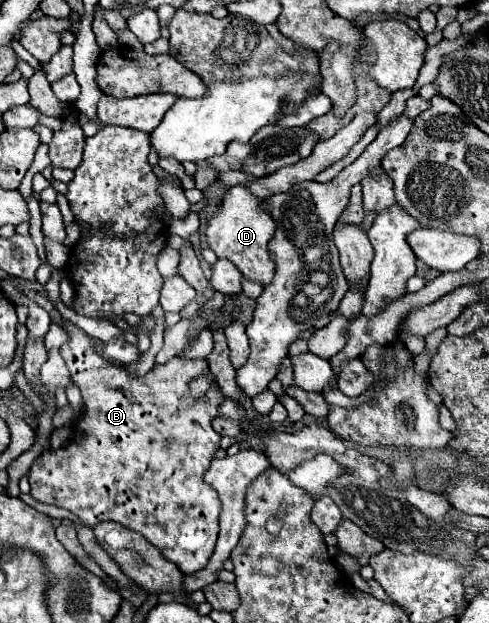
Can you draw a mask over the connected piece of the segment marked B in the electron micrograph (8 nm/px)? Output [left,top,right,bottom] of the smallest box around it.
[29,319,223,575]

